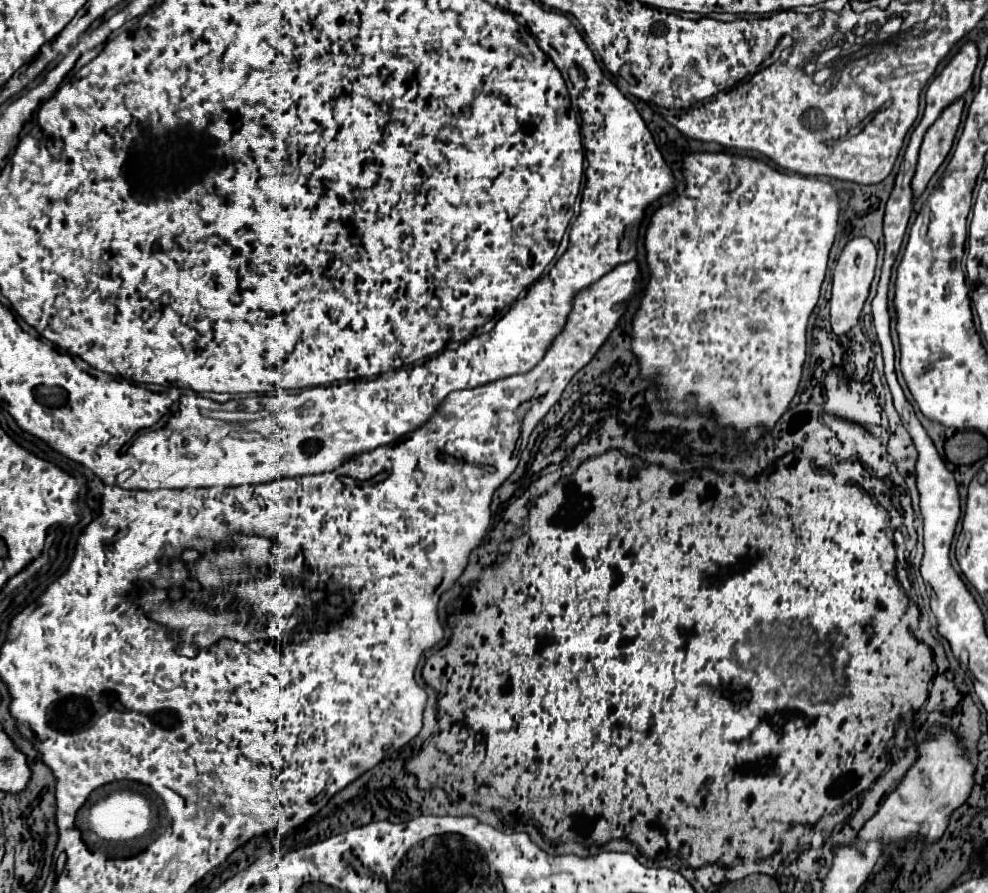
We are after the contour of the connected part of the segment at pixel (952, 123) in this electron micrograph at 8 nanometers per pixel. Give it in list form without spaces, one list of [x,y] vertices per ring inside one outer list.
[[[959,97],[957,101],[953,101],[953,105],[949,105],[941,117],[927,129],[921,151],[919,151],[919,163],[917,163],[917,171],[913,177],[913,195],[919,197],[929,179],[933,177],[933,173],[939,169],[939,165],[943,163],[943,159],[947,157],[955,133],[959,129],[959,121],[961,121],[961,113],[963,113],[963,97]]]

